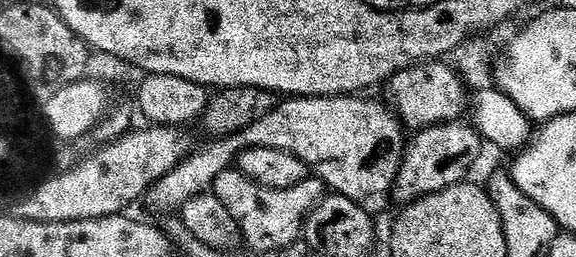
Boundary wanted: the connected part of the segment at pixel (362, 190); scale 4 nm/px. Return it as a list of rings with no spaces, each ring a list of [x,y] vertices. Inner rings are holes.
[[[364,96],[289,97],[281,101],[284,102],[281,106],[266,111],[257,122],[256,119],[249,121],[248,127],[242,132],[243,145],[285,150],[304,163],[311,173],[313,170],[329,186],[329,191],[344,194],[348,198],[365,200],[371,194],[384,194],[387,190],[389,193],[393,189],[396,171],[400,168],[404,153],[405,131],[400,119],[383,101],[371,102],[368,98],[360,97]]]

